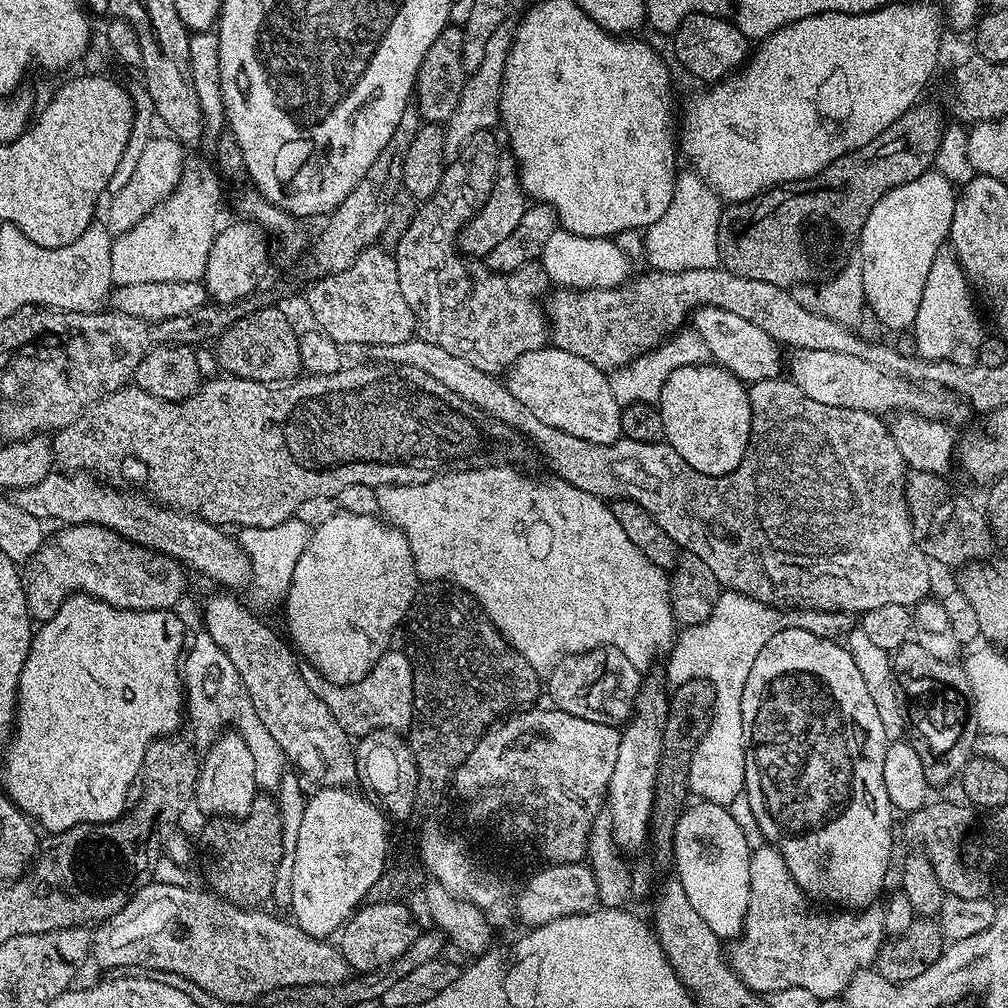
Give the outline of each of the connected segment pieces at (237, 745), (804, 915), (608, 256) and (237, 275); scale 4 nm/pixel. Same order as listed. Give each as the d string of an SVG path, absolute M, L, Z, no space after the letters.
M234 730L225 731L223 734L217 735L212 741L211 748L207 749L206 755L203 757L200 766L200 777L196 783L195 799L204 803L204 808L216 818L239 818L247 816L254 807L256 792L258 793L258 785L254 778L254 757L250 755L250 750L246 746L246 742Z
M771 846L754 850L748 858L746 877L748 905L744 928L735 937L732 949L727 949L726 960L747 988L757 994L771 994L778 990L801 988L810 990L818 999L830 1000L839 997L856 976L857 972L867 969L875 961L885 943L884 909L880 906L867 906L859 911L820 910L815 912L813 901L801 890L798 882L790 874L782 854Z
M557 230L550 234L539 263L553 285L561 288L616 288L629 279L630 261L619 249L615 239L606 236L579 236Z
M240 218L240 221L224 225L212 240L210 254L202 282L207 295L219 304L232 304L243 301L256 287L268 268L268 242L264 229L255 221Z

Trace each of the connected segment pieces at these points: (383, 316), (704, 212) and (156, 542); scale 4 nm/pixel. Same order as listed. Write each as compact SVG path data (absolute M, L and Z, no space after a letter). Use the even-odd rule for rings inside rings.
M380 246L368 248L346 270L333 276L324 276L311 285L308 292L308 308L316 319L315 327L324 332L335 344L368 344L367 346L394 346L417 335L416 315L410 310L406 298L402 298L402 286L398 286L396 257Z
M695 170L681 171L676 178L674 198L666 206L666 214L658 218L643 233L644 257L647 267L658 272L682 270L710 270L721 267L720 207L722 201L716 192Z
M53 470L49 476L42 478L42 482L15 489L14 499L18 507L26 510L26 514L34 514L34 518L42 522L61 520L59 523L64 526L101 524L103 528L110 528L145 549L152 547L158 552L164 552L160 554L209 576L216 584L240 584L243 580L245 583L248 559L240 548L239 539L235 535L227 536L224 533L227 531L221 525L211 524L176 508L167 508L164 504L156 503L151 496L131 496L128 492L119 492L99 482L92 474L80 471L69 474L64 470Z

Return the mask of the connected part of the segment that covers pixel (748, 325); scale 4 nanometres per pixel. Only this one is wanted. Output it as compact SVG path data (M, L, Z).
M709 304L695 313L694 324L695 320L695 335L699 336L702 342L706 342L715 363L724 367L726 371L734 373L739 380L745 382L774 380L781 375L781 345L777 344L774 338L770 338L770 334L766 334L762 326L754 326L754 322L746 322L746 318L738 318L738 314Z

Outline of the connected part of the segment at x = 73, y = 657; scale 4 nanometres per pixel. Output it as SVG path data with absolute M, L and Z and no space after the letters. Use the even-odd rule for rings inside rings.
M77 592L75 596L67 596L62 602L62 606L58 606L58 614L54 614L54 618L43 621L35 629L32 638L32 648L26 654L26 662L22 666L22 674L18 682L18 694L16 695L16 719L14 721L14 731L3 749L4 752L4 788L9 800L24 813L25 816L31 818L41 829L45 828L45 833L53 834L57 832L66 831L67 828L78 826L80 823L87 824L105 824L111 820L116 820L123 816L130 804L130 796L128 800L128 791L133 791L134 785L137 783L140 775L140 768L144 765L144 755L146 750L151 746L153 740L157 740L159 736L170 736L179 733L180 720L182 724L182 717L186 712L186 689L182 683L182 653L186 648L186 640L184 644L184 630L180 626L176 626L178 620L170 614L169 609L159 608L158 610L130 610L129 608L115 608L106 602L102 602L96 596L88 596L85 592Z

